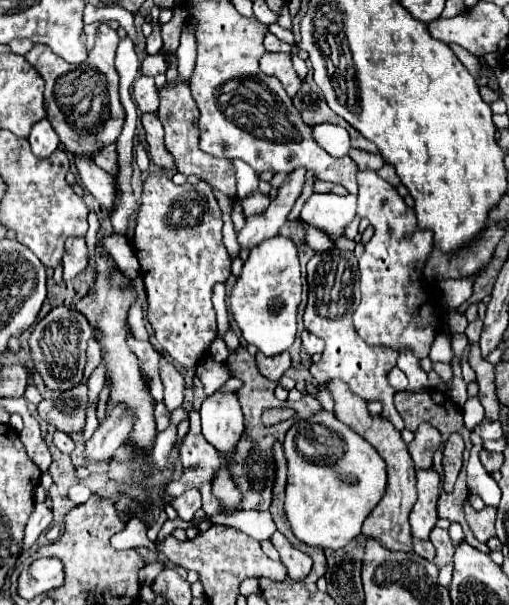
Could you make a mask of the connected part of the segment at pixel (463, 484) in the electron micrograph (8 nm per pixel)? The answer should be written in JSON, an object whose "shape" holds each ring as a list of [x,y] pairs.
{"shape":[[[465,471],[459,473],[459,480],[457,478],[455,491],[453,493],[445,493],[441,489],[441,495],[439,495],[439,501],[437,501],[437,515],[439,517],[445,517],[449,521],[457,521],[463,525],[463,531],[467,531],[467,521],[465,521],[465,515],[463,515],[463,501],[467,499],[469,491],[467,491],[467,474],[465,478]]]}

